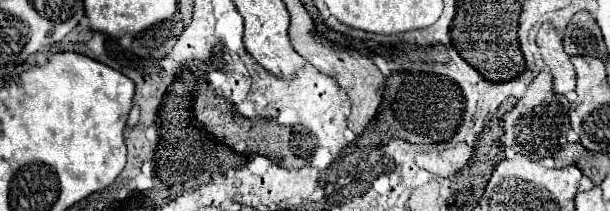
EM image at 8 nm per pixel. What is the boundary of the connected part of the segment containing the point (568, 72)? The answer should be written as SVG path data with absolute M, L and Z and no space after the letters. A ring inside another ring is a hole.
M551 30L551 33L539 33L536 39L540 39L540 55L544 55L544 63L554 77L554 91L562 95L574 91L574 67L562 47L562 37Z

